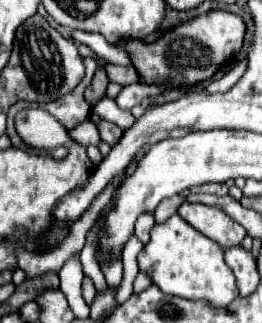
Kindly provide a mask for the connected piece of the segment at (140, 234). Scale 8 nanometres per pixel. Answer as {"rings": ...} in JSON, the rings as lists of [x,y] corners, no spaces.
{"rings":[[[140,215],[140,217],[138,217],[134,235],[136,235],[144,245],[146,245],[148,239],[150,239],[150,229],[152,229],[152,225],[154,225],[154,217],[152,217],[152,215]]]}

